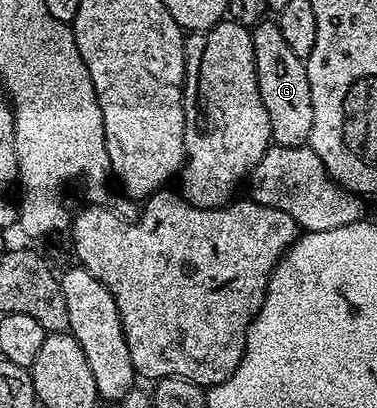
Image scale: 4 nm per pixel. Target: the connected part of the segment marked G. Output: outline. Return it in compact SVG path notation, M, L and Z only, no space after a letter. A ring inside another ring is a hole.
M278 21L256 22L251 30L255 75L261 104L269 112L271 141L277 146L306 146L311 140L313 128L313 96L309 92L307 63L292 52L285 36L281 36Z

